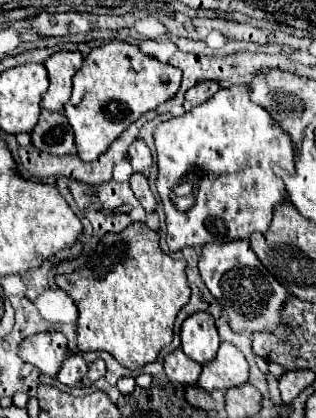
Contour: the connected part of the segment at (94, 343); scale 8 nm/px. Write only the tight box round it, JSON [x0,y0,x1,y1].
[55,222,189,370]

